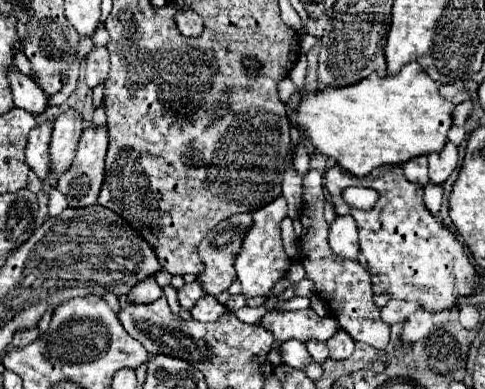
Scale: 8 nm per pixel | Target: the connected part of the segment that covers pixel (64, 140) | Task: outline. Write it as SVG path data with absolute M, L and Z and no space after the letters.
M60 113L54 121L50 157L52 157L52 173L58 177L68 171L74 151L78 147L82 135L82 115L80 113Z

